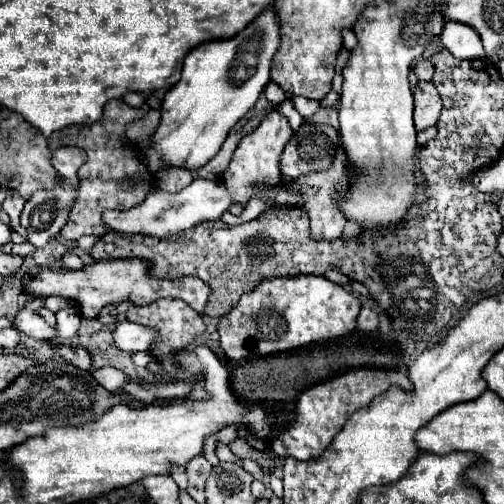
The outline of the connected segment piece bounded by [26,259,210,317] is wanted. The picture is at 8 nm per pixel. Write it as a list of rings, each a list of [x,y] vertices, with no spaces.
[[[114,259],[114,261],[102,261],[102,263],[92,263],[86,265],[80,271],[40,271],[34,275],[26,287],[28,295],[34,297],[50,297],[58,295],[80,307],[84,317],[98,317],[100,309],[106,305],[118,305],[118,303],[134,303],[134,305],[146,305],[154,303],[164,297],[172,299],[182,299],[186,301],[194,311],[204,313],[210,287],[204,281],[198,281],[198,277],[178,277],[178,279],[158,279],[150,275],[150,265],[142,259]]]

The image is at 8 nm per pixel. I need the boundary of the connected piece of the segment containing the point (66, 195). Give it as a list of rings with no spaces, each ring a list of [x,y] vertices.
[[[58,147],[54,153],[52,153],[52,161],[54,163],[54,169],[58,171],[60,175],[60,185],[52,191],[40,191],[40,193],[34,193],[26,205],[24,205],[24,211],[20,215],[20,223],[22,227],[26,229],[28,233],[28,241],[34,245],[34,247],[44,247],[52,237],[58,237],[60,229],[66,225],[68,221],[68,215],[70,215],[70,209],[76,201],[76,189],[78,189],[78,169],[82,165],[82,161],[86,161],[86,151],[84,149],[78,149],[78,147]]]

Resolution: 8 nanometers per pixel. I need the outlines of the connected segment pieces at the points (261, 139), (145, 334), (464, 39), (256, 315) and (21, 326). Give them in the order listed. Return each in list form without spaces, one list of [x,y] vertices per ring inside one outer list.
[[[270,111],[266,115],[266,119],[258,125],[258,129],[240,141],[240,145],[236,147],[236,151],[228,163],[224,177],[222,177],[226,183],[234,183],[234,201],[238,205],[244,207],[252,199],[254,187],[262,187],[262,185],[272,187],[272,185],[280,183],[282,175],[278,169],[278,161],[280,161],[280,153],[290,137],[292,137],[292,127],[290,127],[288,119],[278,111]]]
[[[122,321],[116,325],[114,329],[114,345],[120,351],[128,351],[128,353],[138,353],[138,351],[148,351],[150,345],[156,339],[156,331],[148,329],[148,327],[140,327],[136,323],[130,321]]]
[[[448,21],[436,41],[456,59],[480,59],[486,55],[478,33],[470,29],[470,25],[462,25],[458,21]]]
[[[322,275],[276,277],[260,281],[254,291],[242,295],[220,319],[218,333],[226,357],[240,361],[348,335],[356,329],[358,313],[360,299]]]
[[[28,309],[18,311],[18,315],[14,317],[14,325],[18,331],[22,331],[24,335],[34,337],[34,339],[48,341],[48,339],[56,337],[56,329],[50,327],[40,315],[36,315],[34,311],[28,311]]]

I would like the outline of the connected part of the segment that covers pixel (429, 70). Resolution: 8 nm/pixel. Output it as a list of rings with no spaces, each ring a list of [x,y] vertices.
[[[420,59],[414,63],[412,67],[414,75],[420,79],[420,81],[430,81],[432,79],[432,73],[434,73],[434,65],[428,61],[428,59]]]

